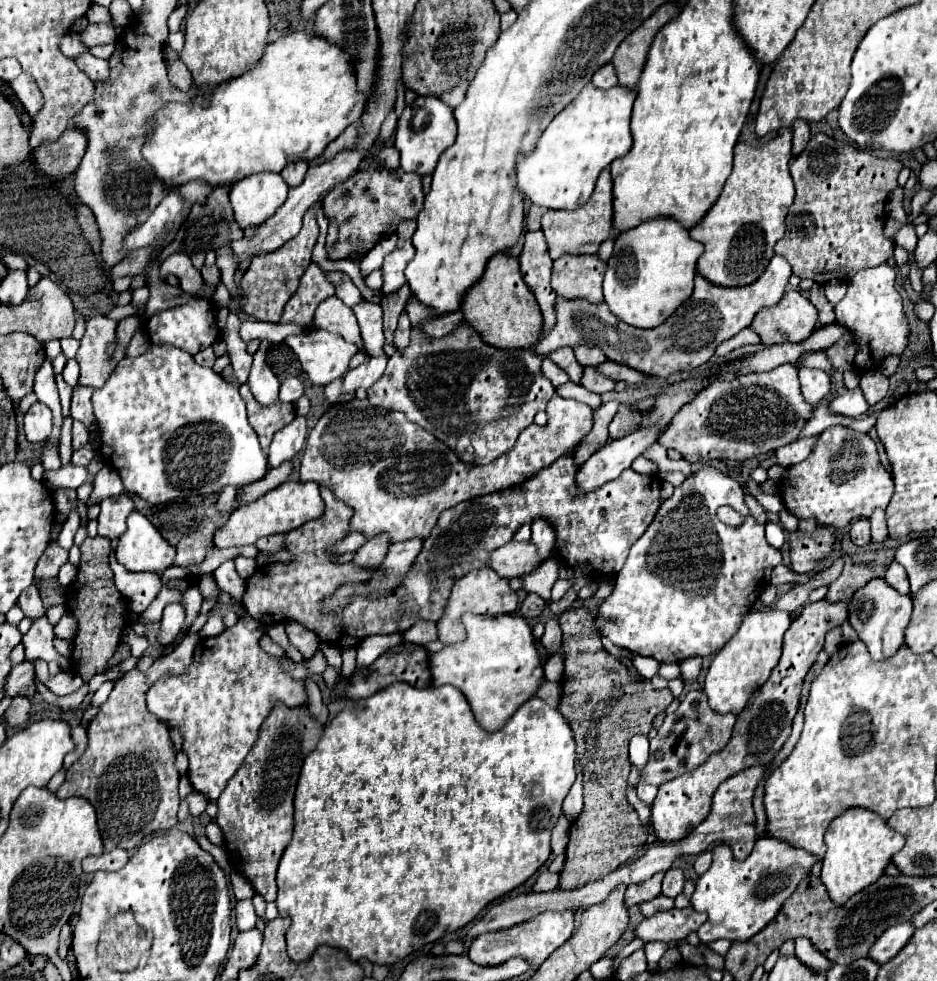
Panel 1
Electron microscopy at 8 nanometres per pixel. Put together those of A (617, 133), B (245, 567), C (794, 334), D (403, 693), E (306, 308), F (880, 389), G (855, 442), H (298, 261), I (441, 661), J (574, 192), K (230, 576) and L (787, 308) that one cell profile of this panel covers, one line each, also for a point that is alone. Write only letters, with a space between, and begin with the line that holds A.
A J
B
C L
D
E
F
G
H
I
K

